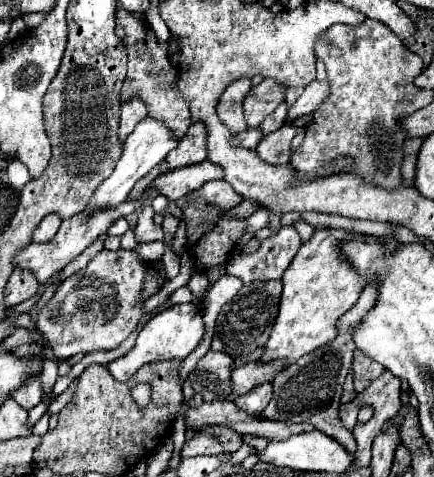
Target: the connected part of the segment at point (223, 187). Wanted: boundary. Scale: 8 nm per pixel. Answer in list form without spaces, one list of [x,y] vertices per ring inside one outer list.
[[[219,180],[219,182],[207,182],[203,188],[187,194],[187,196],[181,198],[181,200],[177,200],[177,206],[183,206],[185,200],[197,198],[197,196],[207,198],[207,202],[217,204],[217,206],[221,206],[223,210],[231,210],[231,208],[235,208],[235,206],[239,206],[239,204],[243,202],[243,196],[237,194],[237,192],[231,188],[229,182]]]

